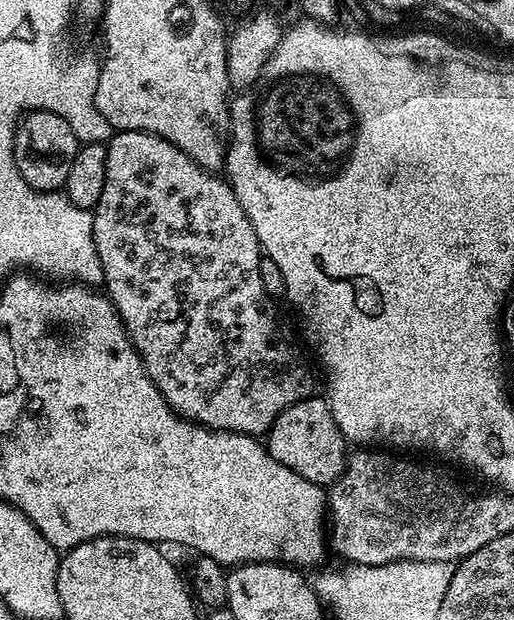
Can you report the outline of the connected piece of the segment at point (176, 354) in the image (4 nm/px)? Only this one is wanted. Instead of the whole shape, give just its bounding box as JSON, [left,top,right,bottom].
[91,130,316,436]

